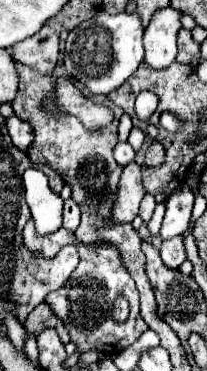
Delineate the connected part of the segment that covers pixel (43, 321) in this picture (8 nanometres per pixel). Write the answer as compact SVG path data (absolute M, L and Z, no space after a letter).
M41 302L41 304L27 316L27 320L25 320L23 326L25 326L25 330L27 330L31 336L39 336L45 328L55 328L57 334L59 334L59 338L61 338L61 342L63 342L63 344L69 342L69 334L67 334L67 330L65 330L63 322L49 310L49 306L45 306L45 302Z

